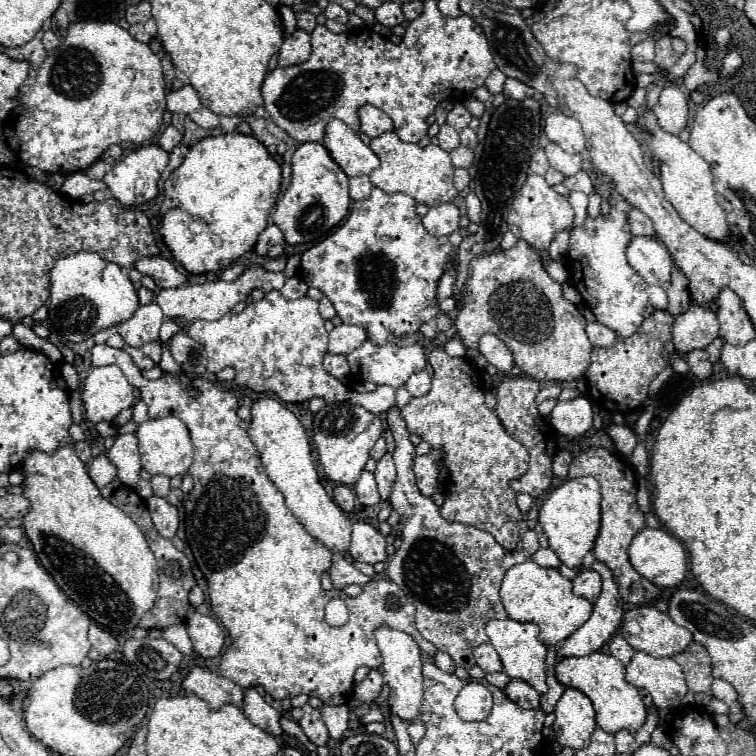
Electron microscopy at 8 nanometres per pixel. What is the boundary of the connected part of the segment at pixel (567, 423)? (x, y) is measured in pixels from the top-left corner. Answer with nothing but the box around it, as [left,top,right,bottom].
[551,397,593,437]

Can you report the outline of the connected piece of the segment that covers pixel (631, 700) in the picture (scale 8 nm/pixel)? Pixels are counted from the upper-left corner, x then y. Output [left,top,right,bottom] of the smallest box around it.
[555,651,647,733]

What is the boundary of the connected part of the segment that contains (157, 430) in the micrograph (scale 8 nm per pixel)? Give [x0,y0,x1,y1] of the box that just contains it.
[137,417,193,477]

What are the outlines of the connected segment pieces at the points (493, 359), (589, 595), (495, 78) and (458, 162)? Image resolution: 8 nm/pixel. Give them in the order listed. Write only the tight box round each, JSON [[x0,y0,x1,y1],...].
[[479,333,513,373],[573,567,601,603],[485,69,505,95],[449,145,473,169]]

